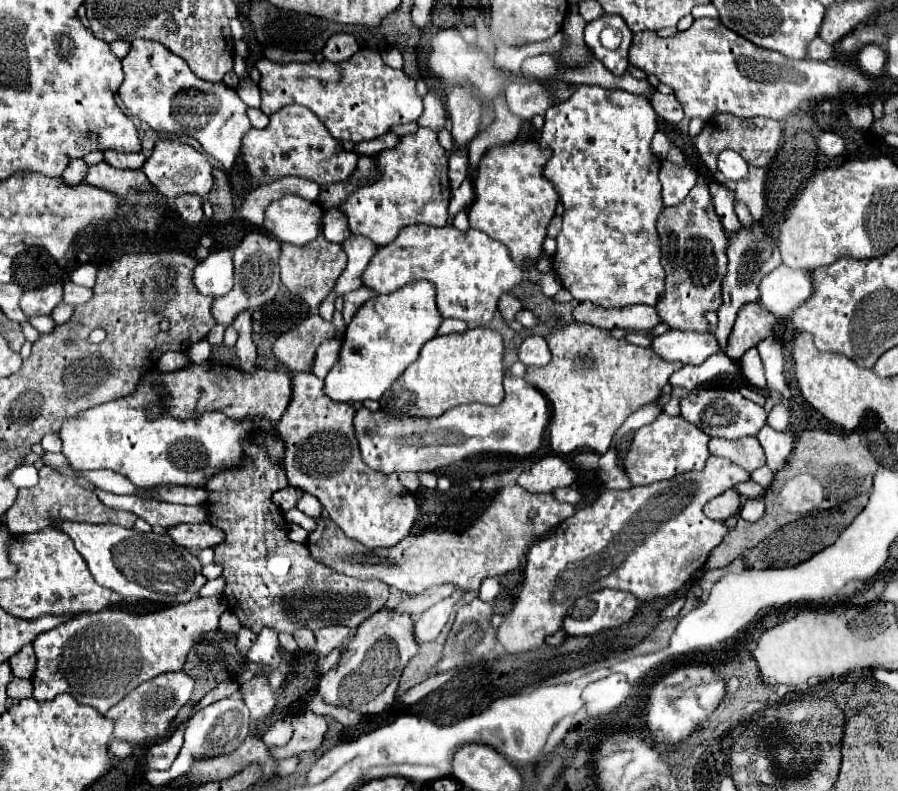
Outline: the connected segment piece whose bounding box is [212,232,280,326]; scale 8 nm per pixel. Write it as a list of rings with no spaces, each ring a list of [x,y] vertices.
[[[250,232],[234,248],[234,290],[212,302],[212,316],[218,324],[230,326],[240,312],[254,310],[276,296],[280,286],[278,254],[280,254],[280,242],[264,232]]]

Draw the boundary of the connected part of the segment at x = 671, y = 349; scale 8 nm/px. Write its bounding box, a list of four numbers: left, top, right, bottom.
[652,330,720,364]

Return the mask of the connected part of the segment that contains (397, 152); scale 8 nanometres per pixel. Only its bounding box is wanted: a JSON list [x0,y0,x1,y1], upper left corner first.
[340,126,448,246]

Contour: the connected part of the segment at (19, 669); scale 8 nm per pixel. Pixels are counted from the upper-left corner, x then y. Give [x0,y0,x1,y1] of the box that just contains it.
[8,644,36,678]

